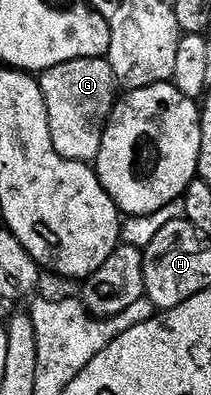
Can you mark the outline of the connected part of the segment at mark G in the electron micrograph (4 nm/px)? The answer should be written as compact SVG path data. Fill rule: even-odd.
M107 58L70 59L55 63L39 76L42 97L46 101L48 128L52 144L64 159L91 164L100 151L103 130L117 102L118 80Z

